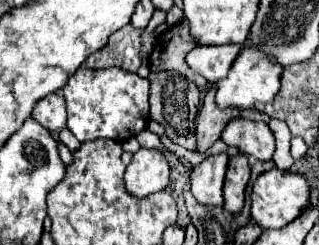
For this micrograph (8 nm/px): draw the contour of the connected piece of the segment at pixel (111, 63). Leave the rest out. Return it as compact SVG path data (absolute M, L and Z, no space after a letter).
M131 24L123 26L121 30L111 34L107 46L101 52L91 54L85 64L93 70L123 68L127 72L137 72L137 68L141 66L141 60L139 60L141 32L143 30L135 30Z

